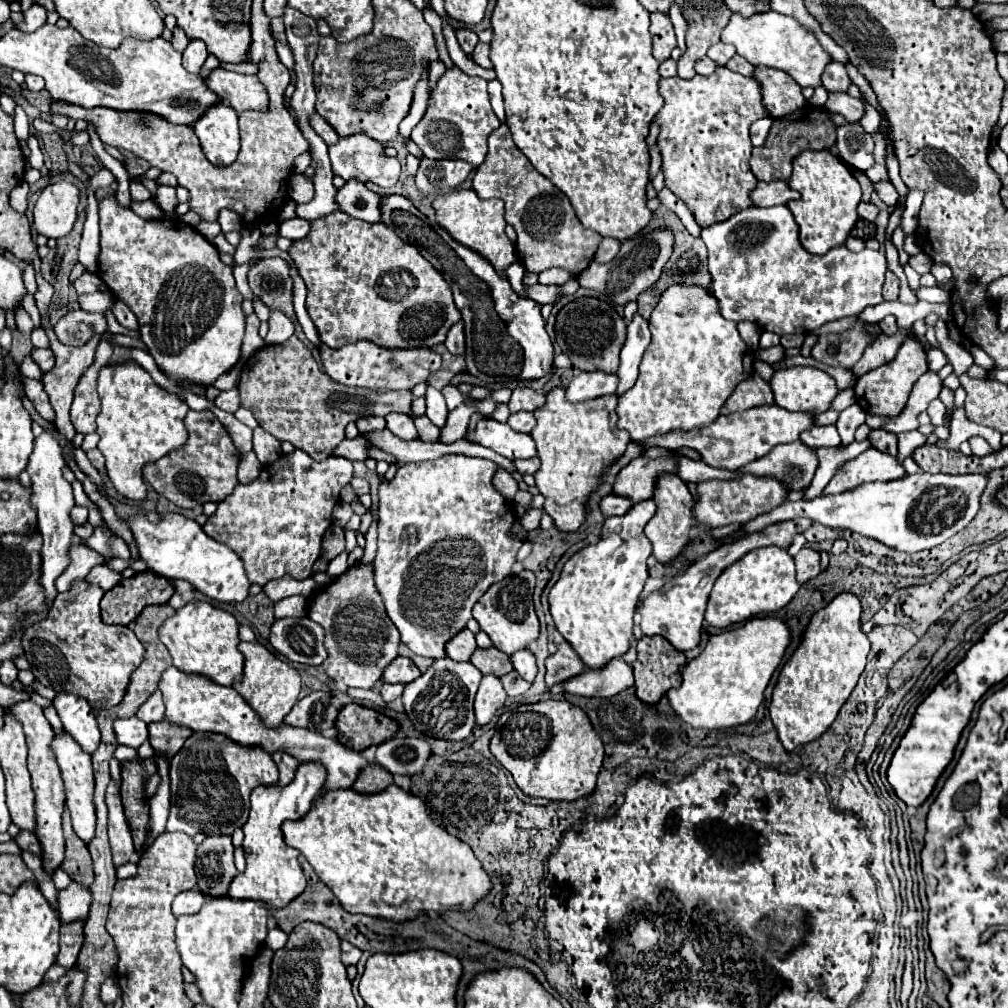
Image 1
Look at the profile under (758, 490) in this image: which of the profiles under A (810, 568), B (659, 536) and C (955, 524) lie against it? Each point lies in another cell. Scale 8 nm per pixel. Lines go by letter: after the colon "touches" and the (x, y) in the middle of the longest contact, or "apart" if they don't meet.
A: apart
B: touches (693, 513)
C: touches (765, 512)

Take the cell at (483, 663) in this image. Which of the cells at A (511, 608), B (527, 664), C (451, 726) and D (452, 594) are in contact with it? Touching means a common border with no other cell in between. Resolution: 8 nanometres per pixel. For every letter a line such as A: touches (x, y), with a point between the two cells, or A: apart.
A: touches (501, 650)
B: touches (511, 663)
C: touches (476, 668)
D: apart

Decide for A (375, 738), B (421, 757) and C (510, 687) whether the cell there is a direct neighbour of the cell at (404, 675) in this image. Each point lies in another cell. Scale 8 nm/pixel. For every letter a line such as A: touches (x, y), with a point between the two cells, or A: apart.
A: apart
B: apart
C: apart

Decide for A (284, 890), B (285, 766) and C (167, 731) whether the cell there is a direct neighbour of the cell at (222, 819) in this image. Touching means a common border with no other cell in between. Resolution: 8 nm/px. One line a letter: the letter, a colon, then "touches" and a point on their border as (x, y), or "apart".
A: touches (249, 800)
B: touches (276, 767)
C: touches (181, 747)

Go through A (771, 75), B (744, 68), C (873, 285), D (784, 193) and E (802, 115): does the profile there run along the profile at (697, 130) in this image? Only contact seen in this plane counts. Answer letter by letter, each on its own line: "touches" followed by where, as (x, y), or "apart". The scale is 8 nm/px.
A: touches (761, 95)
B: touches (736, 73)
C: touches (729, 217)
D: touches (751, 193)
E: touches (749, 166)

